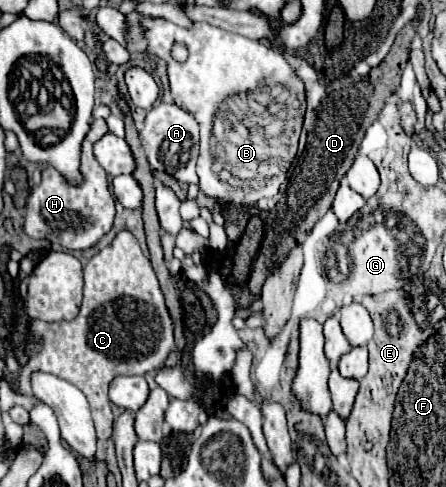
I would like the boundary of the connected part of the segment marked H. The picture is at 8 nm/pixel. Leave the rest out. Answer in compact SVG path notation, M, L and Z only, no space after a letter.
M103 118L93 120L91 130L83 142L83 174L87 182L83 186L67 186L59 174L55 174L53 166L43 168L41 184L31 190L27 198L27 214L25 214L25 234L31 238L45 238L53 244L61 244L67 250L85 250L97 244L113 226L115 218L115 198L111 196L107 172L93 156L93 144L101 140L109 132L107 122Z

